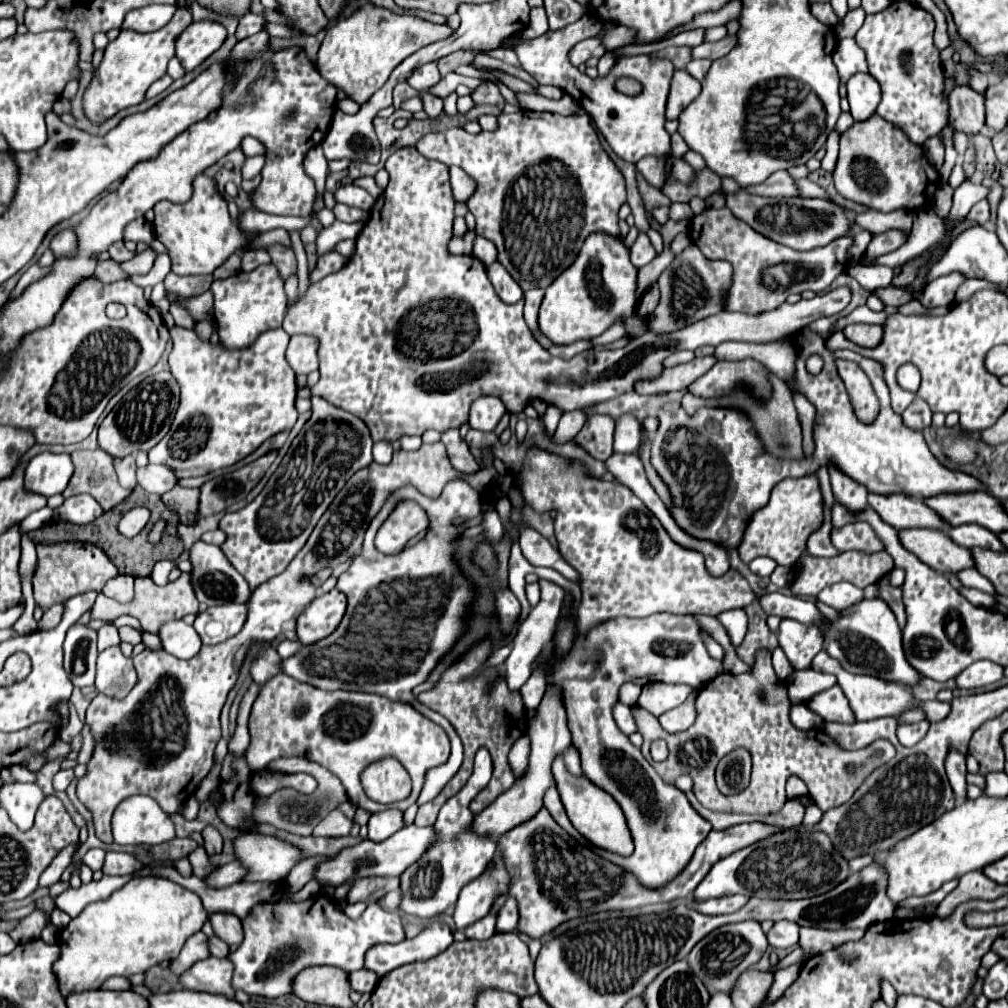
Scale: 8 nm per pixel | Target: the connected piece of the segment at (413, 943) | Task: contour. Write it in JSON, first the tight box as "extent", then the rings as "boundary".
{"extent":[365,922,453,976],"boundary":[[[431,922],[421,934],[411,940],[403,940],[401,944],[381,944],[367,952],[365,968],[377,972],[377,976],[385,976],[397,966],[409,962],[421,962],[441,954],[453,942],[453,932],[445,922]]]}

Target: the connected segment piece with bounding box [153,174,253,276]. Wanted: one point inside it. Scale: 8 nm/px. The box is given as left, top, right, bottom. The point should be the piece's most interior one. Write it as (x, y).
(199, 235)

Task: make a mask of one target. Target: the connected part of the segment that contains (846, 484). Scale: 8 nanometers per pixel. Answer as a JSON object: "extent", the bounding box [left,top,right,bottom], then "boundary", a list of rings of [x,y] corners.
{"extent":[829,466,869,514],"boundary":[[[829,466],[829,474],[831,474],[833,496],[837,498],[837,502],[849,514],[859,514],[859,512],[863,512],[869,506],[867,504],[867,494],[869,492],[863,488],[863,484],[857,484],[855,480],[849,480],[849,476],[843,476],[833,466]]]}

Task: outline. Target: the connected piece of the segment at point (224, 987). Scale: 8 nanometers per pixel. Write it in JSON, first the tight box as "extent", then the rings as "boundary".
{"extent":[181,958,235,998],"boundary":[[[207,958],[199,960],[193,964],[189,972],[181,976],[181,982],[187,990],[193,992],[209,992],[209,994],[221,994],[225,998],[235,998],[235,990],[231,986],[231,976],[233,976],[233,964],[217,958]]]}

